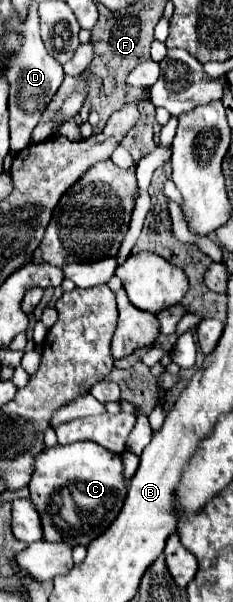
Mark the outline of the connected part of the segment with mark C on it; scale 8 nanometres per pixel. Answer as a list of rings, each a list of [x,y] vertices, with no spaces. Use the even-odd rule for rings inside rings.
[[[75,442],[67,446],[57,444],[53,448],[45,448],[35,462],[29,488],[31,502],[43,522],[45,540],[67,542],[71,546],[89,546],[91,540],[101,536],[117,518],[127,496],[121,456],[95,442]]]

